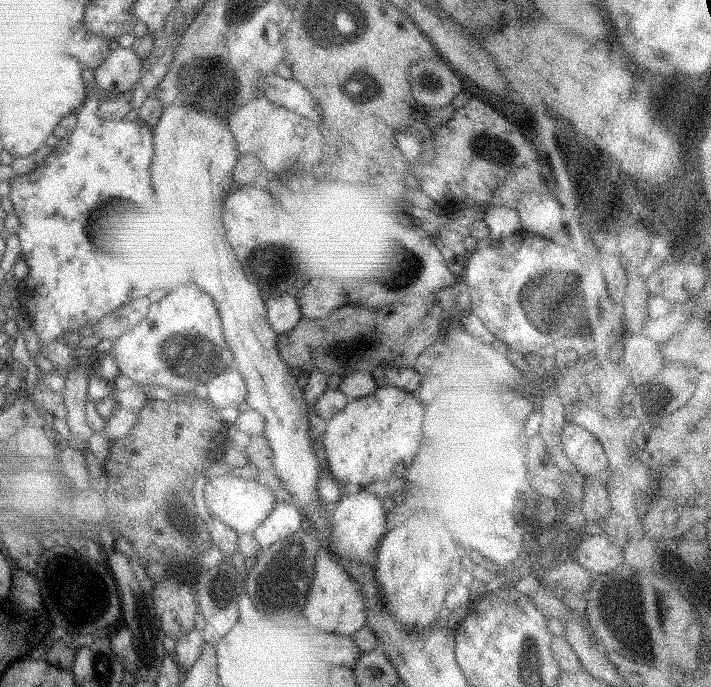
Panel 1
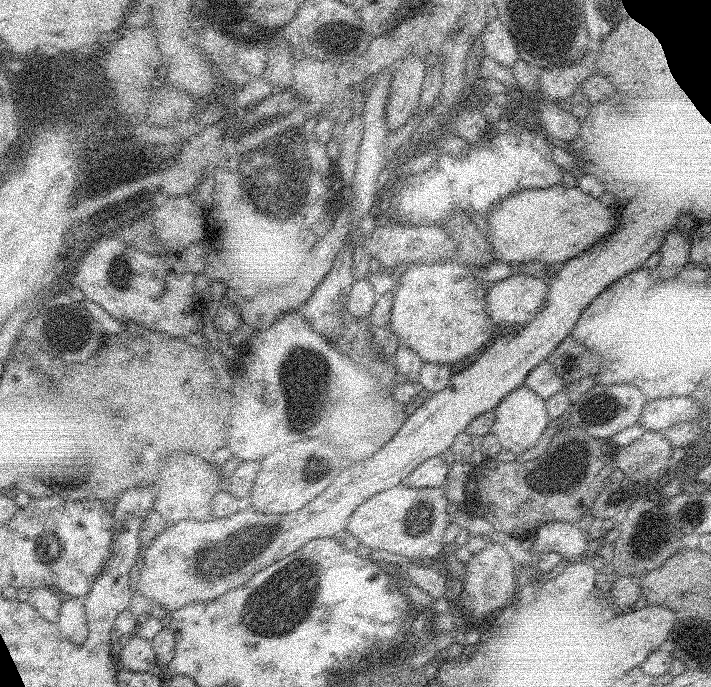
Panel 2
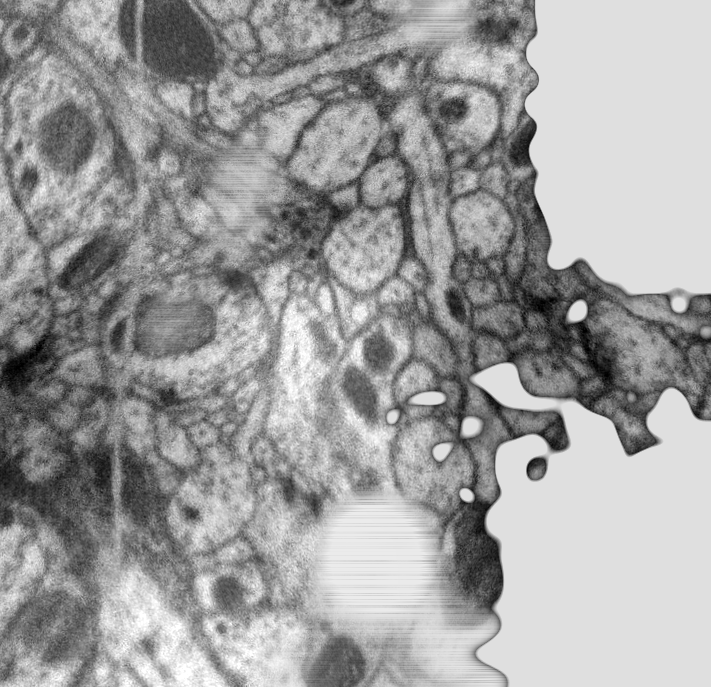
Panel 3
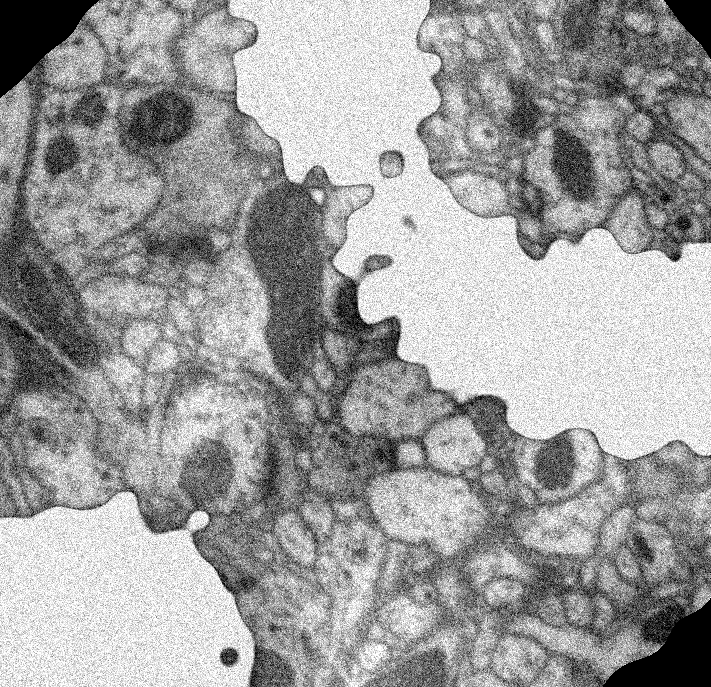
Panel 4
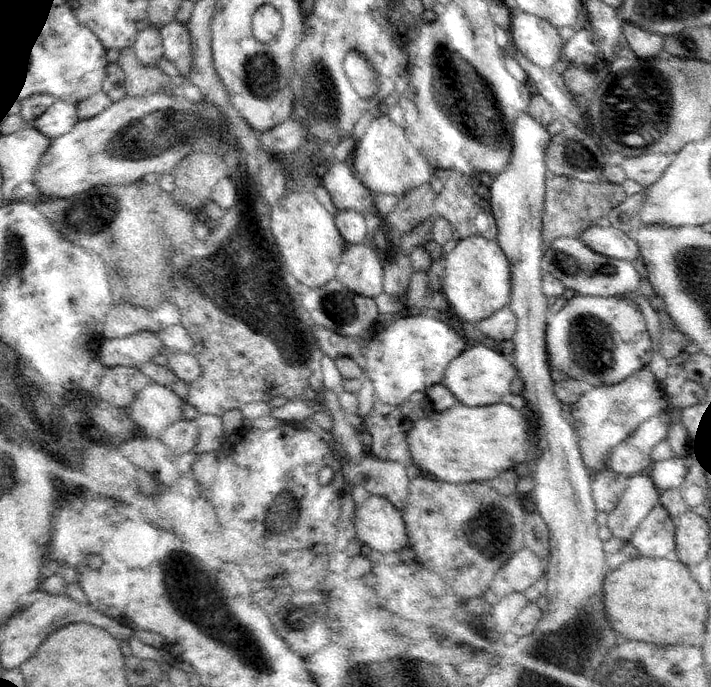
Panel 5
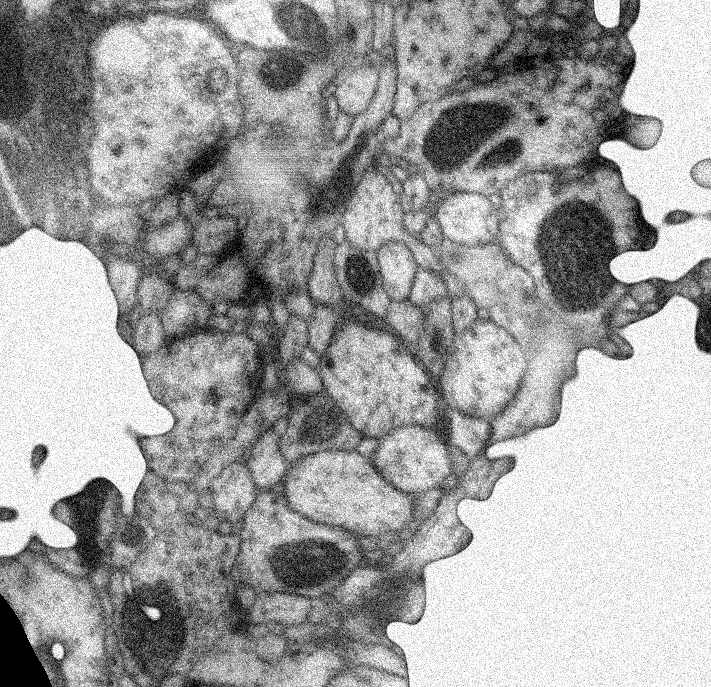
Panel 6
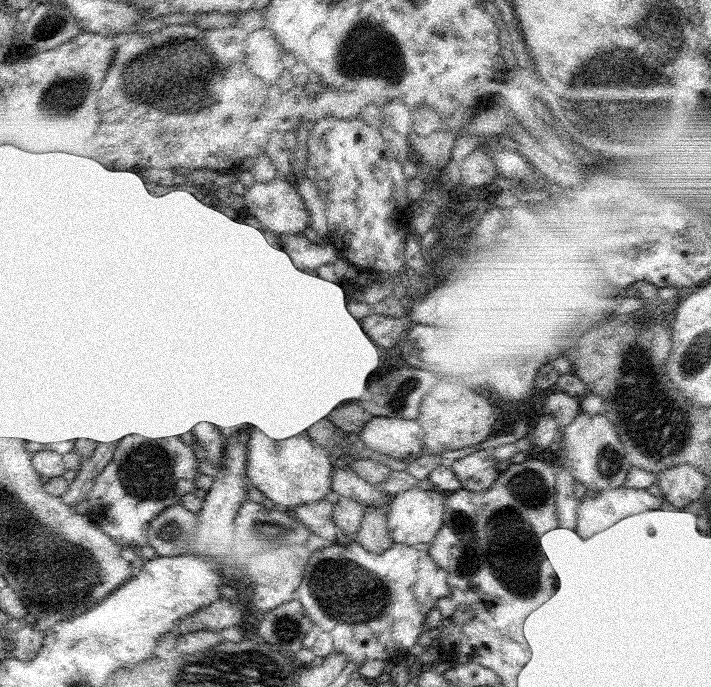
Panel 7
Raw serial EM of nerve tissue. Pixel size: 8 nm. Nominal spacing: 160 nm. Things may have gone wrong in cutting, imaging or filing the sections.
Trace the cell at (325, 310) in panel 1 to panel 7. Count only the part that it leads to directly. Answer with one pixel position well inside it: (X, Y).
(400, 440)

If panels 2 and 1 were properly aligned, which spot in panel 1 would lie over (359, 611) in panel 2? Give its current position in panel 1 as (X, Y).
(88, 282)

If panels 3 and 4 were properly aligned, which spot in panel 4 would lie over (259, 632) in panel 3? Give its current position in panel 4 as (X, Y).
(81, 210)

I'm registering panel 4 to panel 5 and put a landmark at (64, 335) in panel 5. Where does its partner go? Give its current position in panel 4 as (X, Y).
(90, 232)

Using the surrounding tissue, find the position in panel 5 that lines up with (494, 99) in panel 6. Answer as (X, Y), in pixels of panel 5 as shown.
(318, 26)

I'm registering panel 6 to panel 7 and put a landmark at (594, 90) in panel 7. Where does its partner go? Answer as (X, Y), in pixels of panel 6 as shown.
(19, 217)

